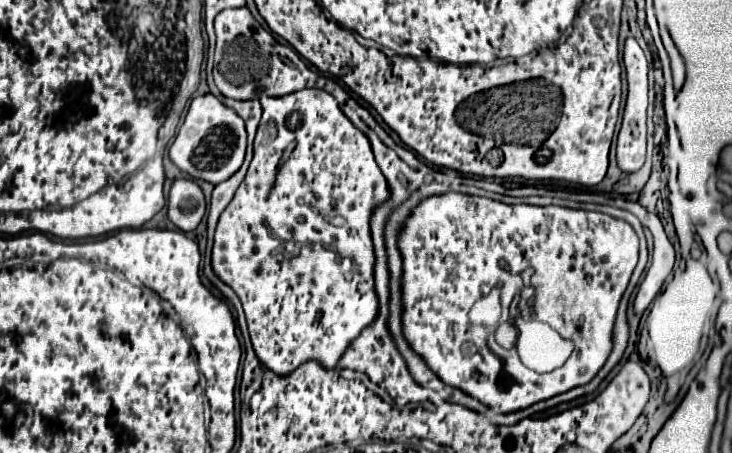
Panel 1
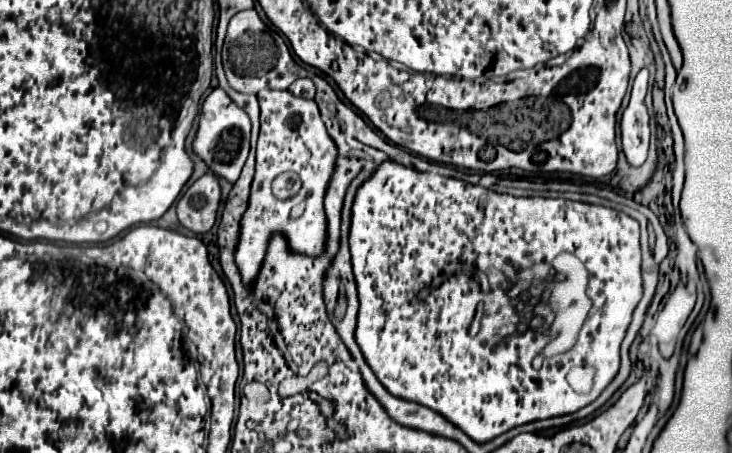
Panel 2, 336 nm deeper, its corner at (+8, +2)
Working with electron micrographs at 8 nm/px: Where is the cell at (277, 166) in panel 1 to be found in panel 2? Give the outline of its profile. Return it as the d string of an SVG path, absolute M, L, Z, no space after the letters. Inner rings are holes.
M260 91L258 93L260 101L260 137L258 137L258 151L256 151L256 175L252 183L252 193L250 193L250 205L246 209L246 215L242 219L242 235L240 235L240 245L236 249L236 265L242 267L242 277L244 283L252 283L254 277L258 275L258 269L262 267L266 245L272 237L274 231L280 231L286 235L290 241L290 247L296 253L302 255L316 255L322 253L324 241L326 241L326 215L324 215L324 193L326 193L326 183L330 181L334 173L334 157L336 157L336 145L330 141L330 135L326 133L326 127L322 125L318 105L312 99L302 99L292 95L290 91ZM284 171L294 171L300 175L302 187L300 191L290 197L288 201L270 201L270 183Z

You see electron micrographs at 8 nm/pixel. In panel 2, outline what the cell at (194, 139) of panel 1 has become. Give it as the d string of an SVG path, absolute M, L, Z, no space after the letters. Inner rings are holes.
M220 87L214 89L204 105L202 113L198 117L198 135L194 139L194 151L202 157L202 161L218 175L234 183L240 177L240 171L246 163L248 151L250 151L250 117L244 109L240 109Z

